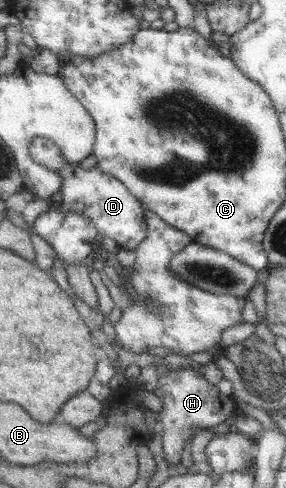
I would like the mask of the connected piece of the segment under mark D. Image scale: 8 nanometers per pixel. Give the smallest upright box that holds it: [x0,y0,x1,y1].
[30,137,148,250]

